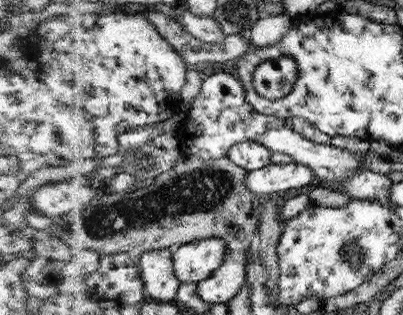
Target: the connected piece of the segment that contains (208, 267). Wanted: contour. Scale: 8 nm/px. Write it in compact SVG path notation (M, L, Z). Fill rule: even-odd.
M225 238L197 239L187 243L173 256L177 276L185 284L195 282L198 285L223 266L230 251Z

